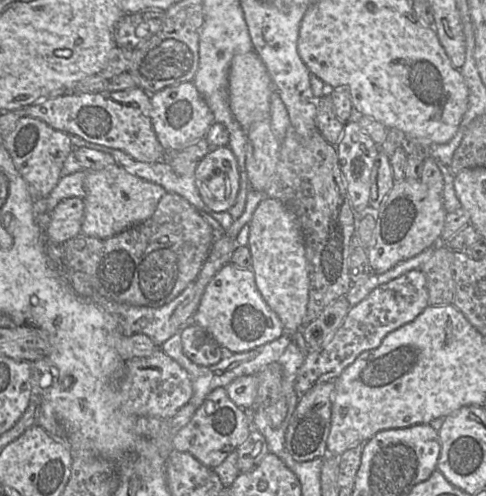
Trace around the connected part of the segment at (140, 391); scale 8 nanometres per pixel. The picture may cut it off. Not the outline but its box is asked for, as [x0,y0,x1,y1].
[115,349,192,417]

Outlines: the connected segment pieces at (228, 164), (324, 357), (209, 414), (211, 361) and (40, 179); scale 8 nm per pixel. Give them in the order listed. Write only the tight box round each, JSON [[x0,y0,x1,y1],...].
[[194,146,240,211],[294,269,429,397],[173,387,252,469],[179,324,222,366],[3,116,73,199]]

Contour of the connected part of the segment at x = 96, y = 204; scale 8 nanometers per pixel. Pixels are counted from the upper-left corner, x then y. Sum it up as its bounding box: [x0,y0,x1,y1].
[81,165,167,239]

